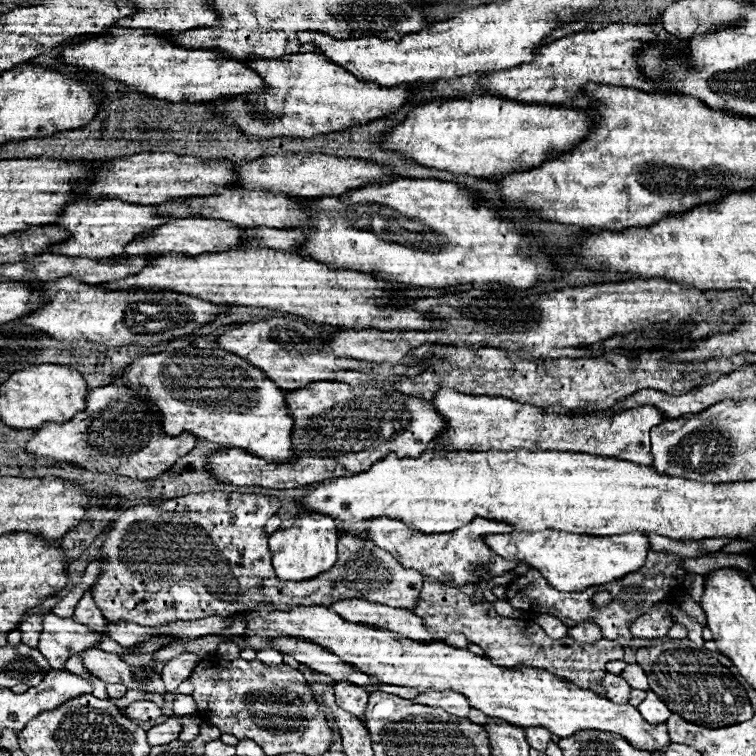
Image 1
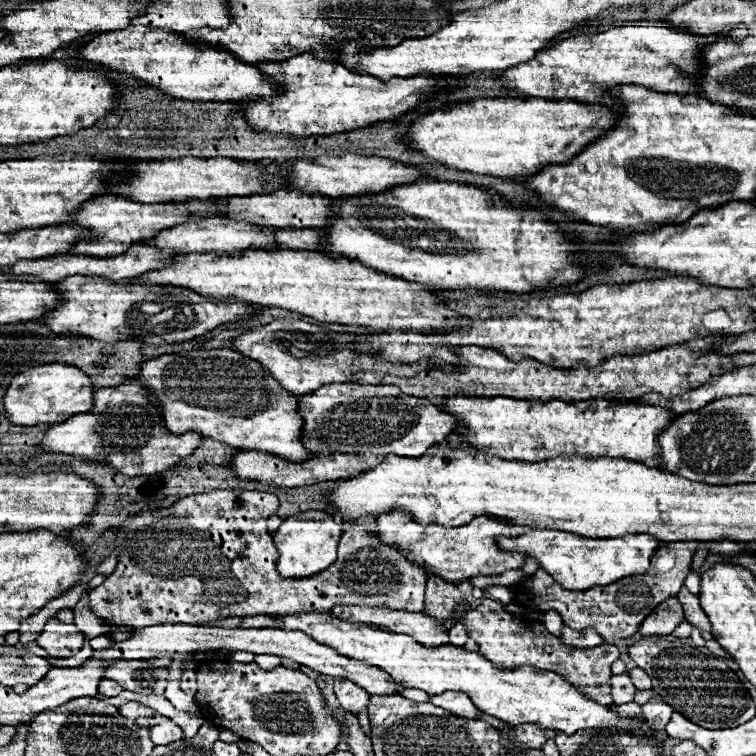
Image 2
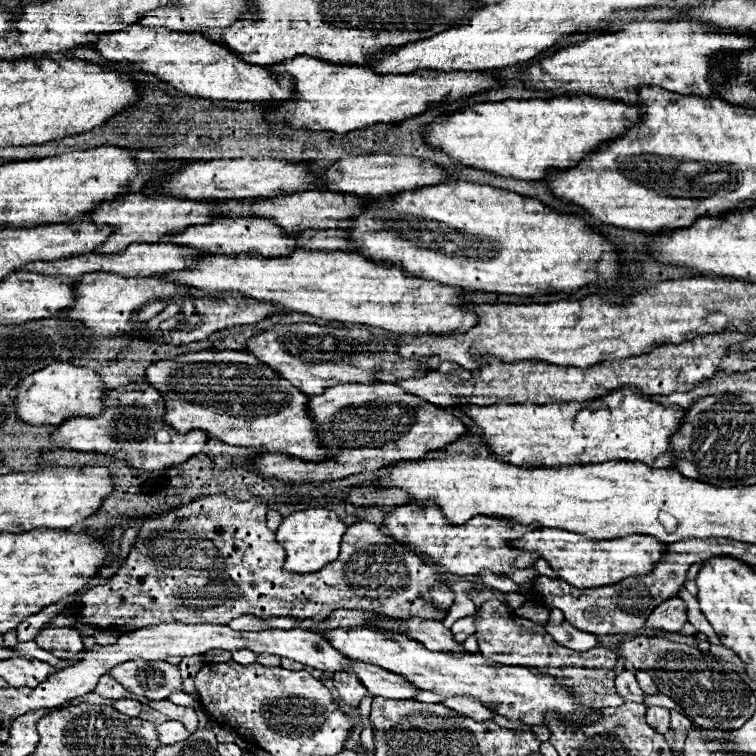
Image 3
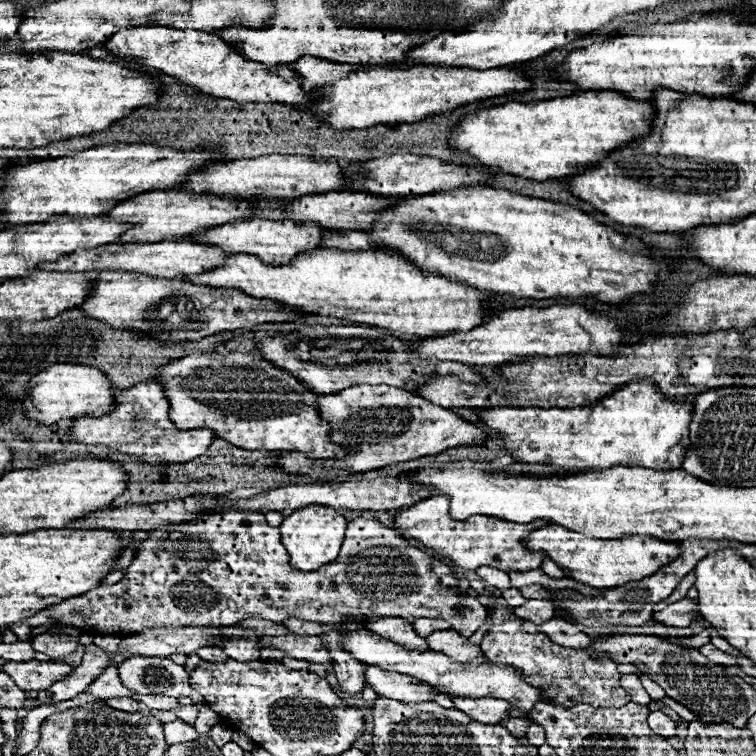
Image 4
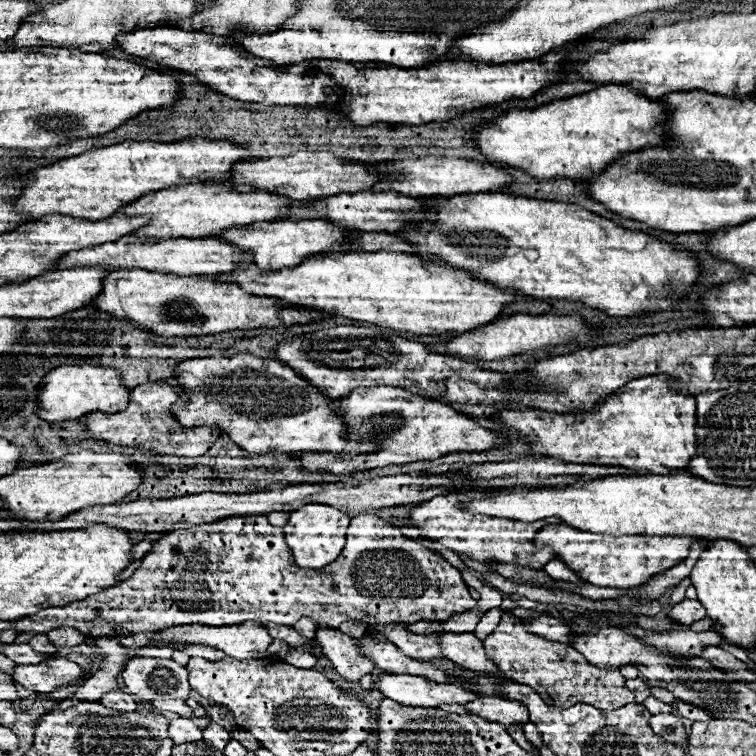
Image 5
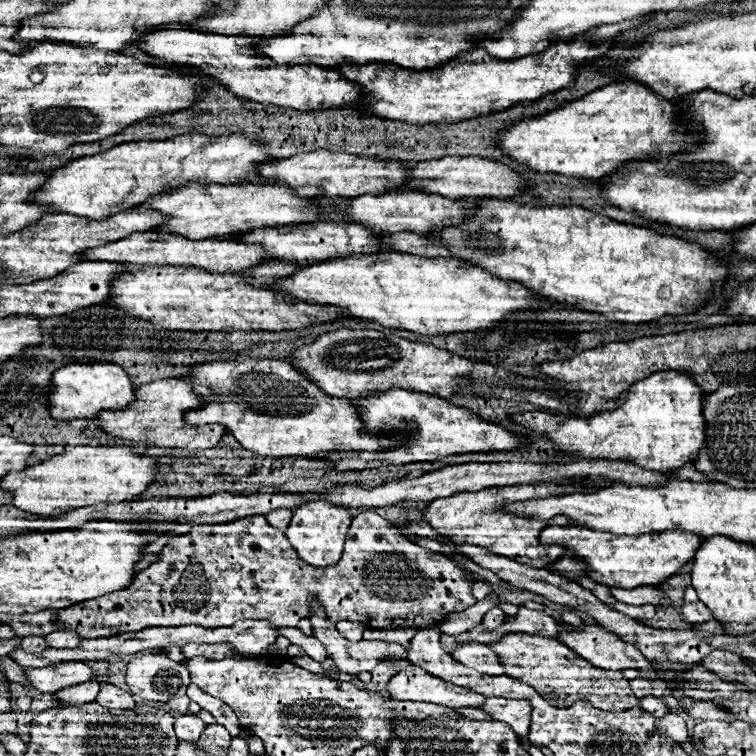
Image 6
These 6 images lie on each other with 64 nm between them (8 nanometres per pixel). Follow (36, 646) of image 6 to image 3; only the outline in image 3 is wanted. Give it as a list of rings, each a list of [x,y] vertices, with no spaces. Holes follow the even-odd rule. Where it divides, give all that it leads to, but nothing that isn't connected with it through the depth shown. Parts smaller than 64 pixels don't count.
[[[46,628],[34,638],[34,642],[42,650],[52,652],[56,658],[62,660],[72,660],[82,650],[80,632],[74,628]]]

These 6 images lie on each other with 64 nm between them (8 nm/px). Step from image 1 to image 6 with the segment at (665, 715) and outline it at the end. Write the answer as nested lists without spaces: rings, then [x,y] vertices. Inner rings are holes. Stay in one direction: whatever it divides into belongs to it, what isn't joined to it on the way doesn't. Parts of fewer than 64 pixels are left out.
[[[668,714],[668,716],[662,716],[662,718],[658,718],[658,730],[662,732],[662,734],[666,734],[668,738],[672,738],[674,742],[682,742],[682,740],[686,740],[686,736],[688,736],[688,730],[686,730],[686,722],[684,722],[684,718],[682,716],[678,716],[678,714]]]

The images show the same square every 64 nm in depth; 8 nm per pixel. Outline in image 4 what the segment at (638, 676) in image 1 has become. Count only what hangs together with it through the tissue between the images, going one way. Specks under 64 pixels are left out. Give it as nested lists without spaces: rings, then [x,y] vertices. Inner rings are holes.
[[[642,674],[640,678],[642,678],[642,684],[644,684],[644,688],[646,688],[646,692],[650,694],[650,698],[652,698],[652,700],[662,700],[662,698],[666,698],[664,688],[660,688],[656,682],[652,682],[646,674]]]

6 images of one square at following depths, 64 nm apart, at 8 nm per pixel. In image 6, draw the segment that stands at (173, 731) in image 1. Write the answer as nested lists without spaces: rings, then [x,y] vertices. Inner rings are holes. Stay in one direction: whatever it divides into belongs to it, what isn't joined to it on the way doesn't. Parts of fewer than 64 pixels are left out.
[[[196,714],[178,716],[176,724],[174,724],[174,732],[176,732],[178,740],[184,740],[184,742],[196,742],[204,728],[206,728],[206,724]]]

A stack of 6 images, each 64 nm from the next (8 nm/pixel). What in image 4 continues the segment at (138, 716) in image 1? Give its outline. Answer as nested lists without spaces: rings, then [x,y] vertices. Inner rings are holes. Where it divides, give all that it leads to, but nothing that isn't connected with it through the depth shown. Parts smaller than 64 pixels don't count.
[[[118,696],[118,698],[108,698],[106,704],[110,708],[116,708],[116,710],[124,710],[124,712],[138,712],[138,702],[128,698],[128,696]]]

